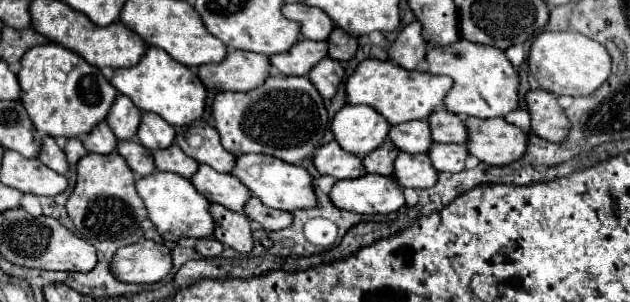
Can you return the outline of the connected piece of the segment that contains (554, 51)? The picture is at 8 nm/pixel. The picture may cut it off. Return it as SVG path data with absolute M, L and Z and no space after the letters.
M544 31L536 37L530 49L530 71L542 83L544 89L554 95L590 95L598 89L612 71L612 57L608 57L608 49L592 41L590 37L582 37L582 33L574 31Z

